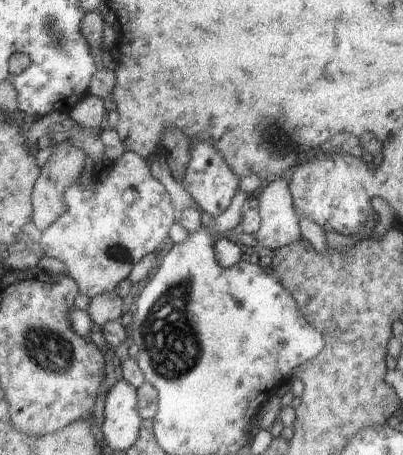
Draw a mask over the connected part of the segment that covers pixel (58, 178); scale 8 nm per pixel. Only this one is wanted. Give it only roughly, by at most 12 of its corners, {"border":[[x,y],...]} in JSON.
{"border":[[53,145],[33,192],[41,232],[66,212],[65,194],[86,168],[82,149]]}

